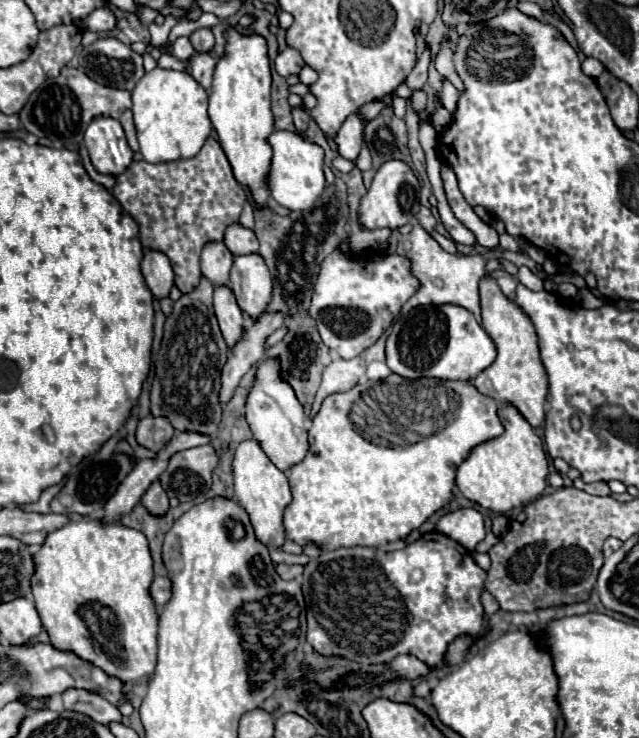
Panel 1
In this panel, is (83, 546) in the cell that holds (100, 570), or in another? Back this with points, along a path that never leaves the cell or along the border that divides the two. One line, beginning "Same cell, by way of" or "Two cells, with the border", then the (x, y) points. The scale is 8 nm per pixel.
Same cell, by way of (93, 558)

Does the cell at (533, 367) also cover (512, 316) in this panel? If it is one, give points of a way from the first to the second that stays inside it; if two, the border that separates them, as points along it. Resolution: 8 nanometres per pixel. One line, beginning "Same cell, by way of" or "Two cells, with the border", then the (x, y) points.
Same cell, by way of (520, 327)

